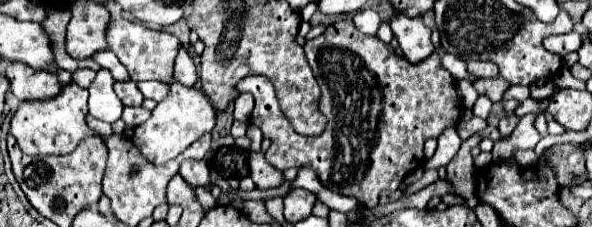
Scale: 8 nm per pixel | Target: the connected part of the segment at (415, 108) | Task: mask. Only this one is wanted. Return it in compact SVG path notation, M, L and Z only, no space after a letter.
M341 20L325 28L325 32L305 42L305 58L313 68L313 74L321 86L321 100L327 100L327 128L321 136L301 136L289 126L289 120L281 112L273 84L265 76L249 76L237 84L239 92L251 92L255 96L255 110L251 124L259 126L263 136L271 140L271 148L265 158L277 168L287 170L291 166L313 166L319 172L323 184L331 190L357 198L359 208L375 208L383 190L397 190L407 174L423 164L423 144L429 138L437 138L445 128L457 126L461 120L461 100L455 92L455 78L443 68L439 50L425 62L413 66L405 58L397 56L377 36L361 34L351 20Z

